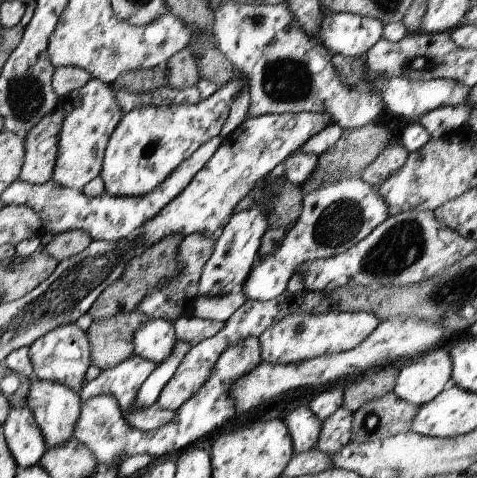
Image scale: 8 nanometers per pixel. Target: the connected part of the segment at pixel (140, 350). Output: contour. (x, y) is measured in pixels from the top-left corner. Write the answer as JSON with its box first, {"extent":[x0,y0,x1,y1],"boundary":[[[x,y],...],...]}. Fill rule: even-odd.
{"extent":[134,320,177,366],"boundary":[[[148,320],[134,334],[134,353],[158,366],[170,358],[177,342],[176,326],[171,321]]]}

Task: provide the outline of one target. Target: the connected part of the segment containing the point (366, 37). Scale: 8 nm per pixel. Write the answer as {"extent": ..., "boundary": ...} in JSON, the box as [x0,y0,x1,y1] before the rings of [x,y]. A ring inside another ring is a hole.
{"extent":[321,12,383,58],"boundary":[[[327,12],[321,43],[332,53],[351,58],[364,54],[383,37],[383,24],[374,17]]]}

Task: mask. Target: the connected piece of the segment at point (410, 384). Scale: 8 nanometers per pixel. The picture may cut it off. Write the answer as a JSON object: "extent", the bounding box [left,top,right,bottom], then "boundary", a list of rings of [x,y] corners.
{"extent":[392,348,451,407],"boundary":[[[434,348],[398,372],[392,391],[398,398],[421,407],[436,398],[451,383],[451,374],[449,351]]]}

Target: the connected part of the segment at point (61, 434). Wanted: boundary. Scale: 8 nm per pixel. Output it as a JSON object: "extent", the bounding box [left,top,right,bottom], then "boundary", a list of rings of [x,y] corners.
{"extent":[26,378,82,450],"boundary":[[[33,378],[30,392],[26,396],[26,402],[27,407],[33,411],[36,422],[44,433],[45,443],[49,446],[49,450],[60,448],[62,444],[69,443],[75,437],[82,410],[79,392],[74,392],[74,389],[71,389],[69,385]]]}

